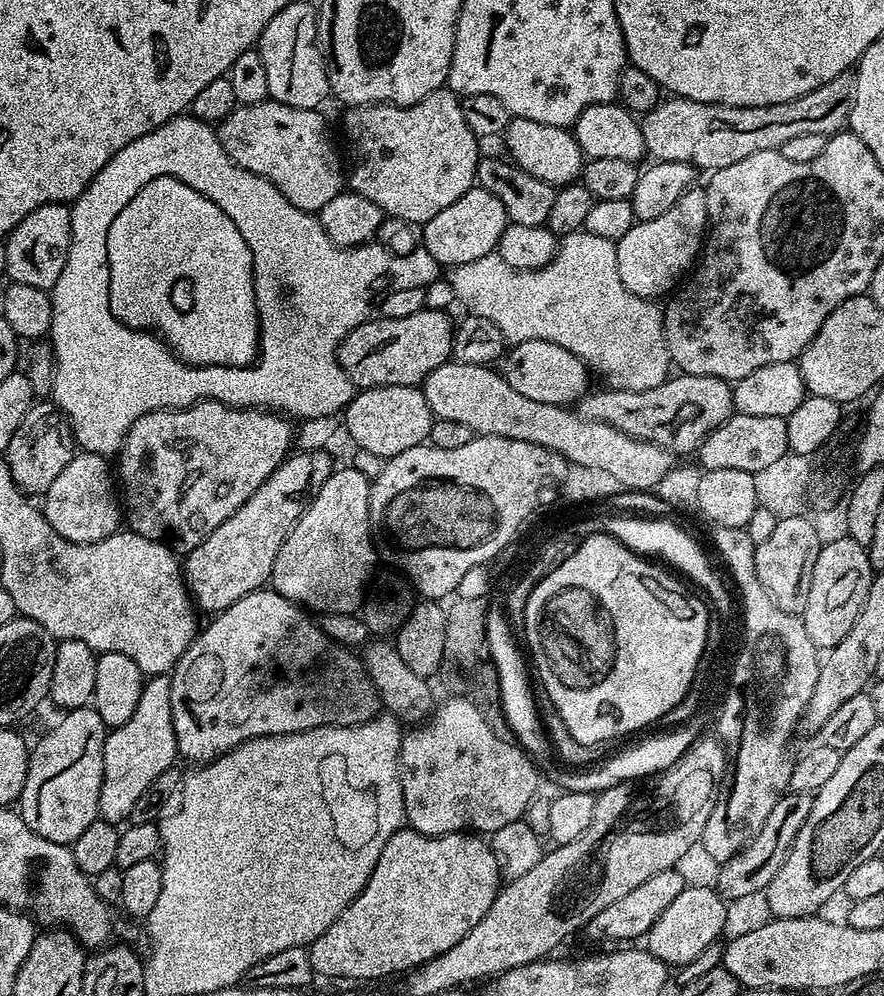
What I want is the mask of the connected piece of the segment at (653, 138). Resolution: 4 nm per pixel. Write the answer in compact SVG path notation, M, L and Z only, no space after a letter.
M847 71L838 74L838 78L830 78L826 86L802 94L802 98L778 102L774 106L735 108L672 96L642 116L640 129L644 151L653 161L682 162L691 164L696 170L715 170L742 162L742 158L750 158L750 154L758 154L758 150L778 150L782 142L801 134L829 137L847 125L853 87L853 73Z

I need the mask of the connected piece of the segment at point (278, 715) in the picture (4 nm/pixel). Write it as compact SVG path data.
M271 587L259 588L257 592L246 594L234 602L226 610L215 613L208 625L201 627L192 639L192 644L182 654L182 658L176 663L170 675L172 677L172 689L170 690L170 706L174 714L174 734L176 735L176 751L181 757L193 760L196 766L207 766L219 761L221 756L231 752L240 744L248 740L256 740L259 736L285 736L291 732L309 732L315 728L326 726L346 726L347 724L365 724L373 719L381 707L380 697L376 694L376 687L372 685L372 679L364 673L363 663L356 660L351 651L342 644L335 644L326 633L322 631L319 623L299 604L282 598L282 594L273 592Z

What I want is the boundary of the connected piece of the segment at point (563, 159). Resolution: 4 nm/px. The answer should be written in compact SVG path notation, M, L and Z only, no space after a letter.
M514 116L508 121L502 143L508 147L507 155L511 163L534 178L542 178L542 182L551 184L557 190L565 184L575 184L581 179L586 157L569 129L546 126L542 122L530 122L530 118Z

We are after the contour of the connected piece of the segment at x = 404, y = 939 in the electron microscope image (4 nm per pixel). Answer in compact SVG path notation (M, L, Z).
M405 826L386 842L363 890L345 903L340 917L308 948L312 971L336 980L376 980L395 972L407 974L446 954L450 946L458 946L486 918L486 910L490 910L501 887L498 858L494 858L492 845L483 835L467 831L427 836Z

